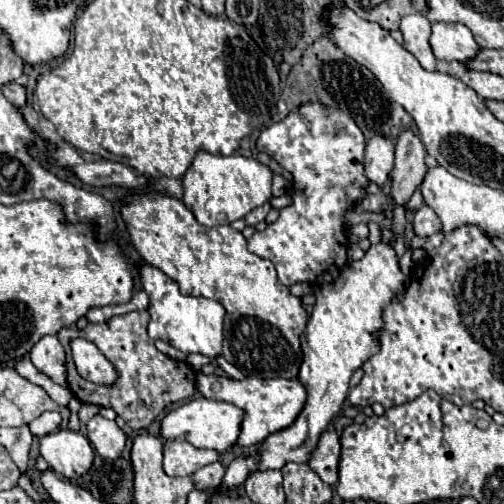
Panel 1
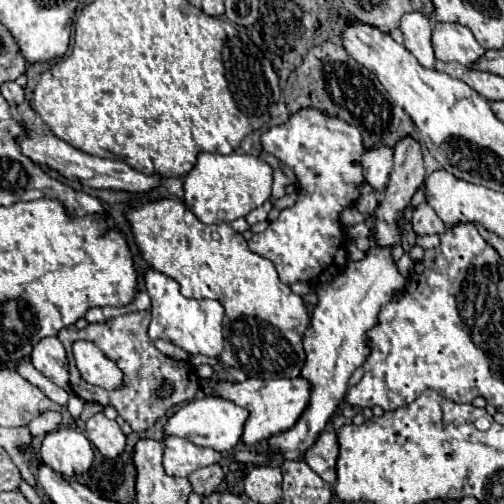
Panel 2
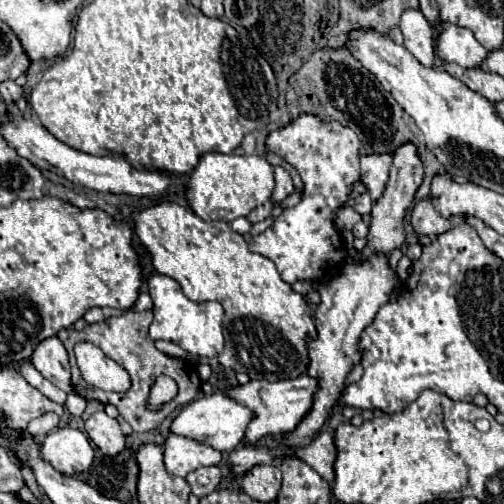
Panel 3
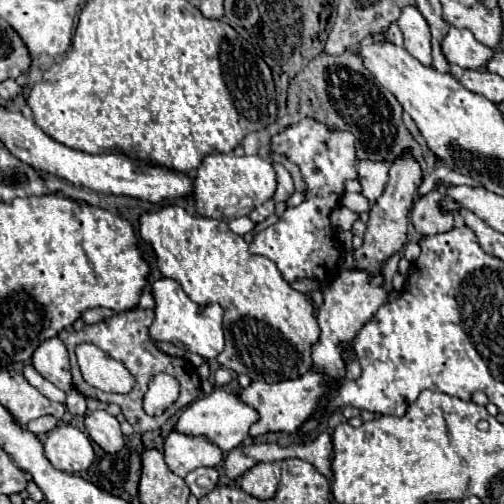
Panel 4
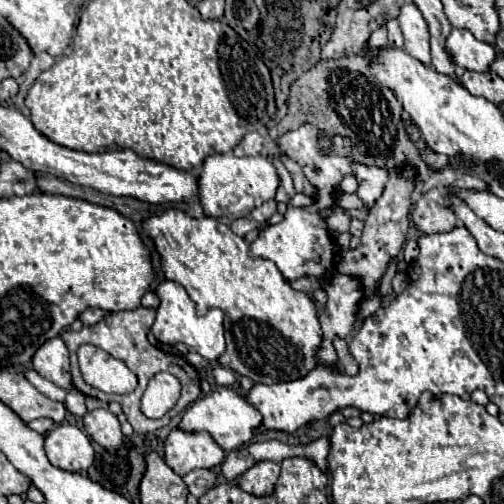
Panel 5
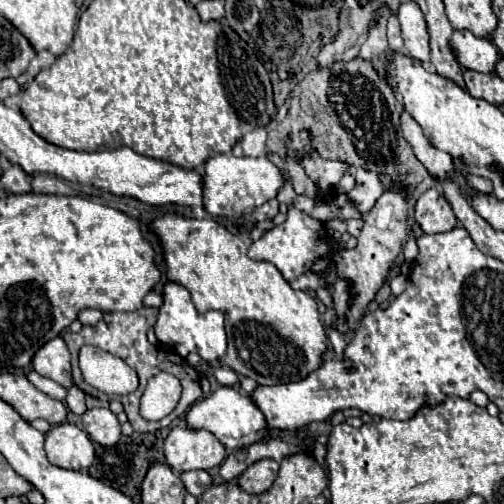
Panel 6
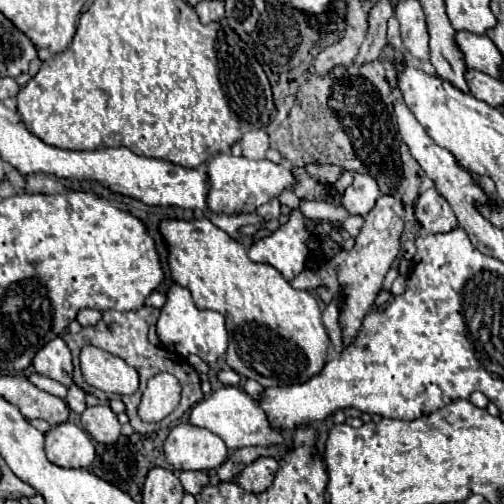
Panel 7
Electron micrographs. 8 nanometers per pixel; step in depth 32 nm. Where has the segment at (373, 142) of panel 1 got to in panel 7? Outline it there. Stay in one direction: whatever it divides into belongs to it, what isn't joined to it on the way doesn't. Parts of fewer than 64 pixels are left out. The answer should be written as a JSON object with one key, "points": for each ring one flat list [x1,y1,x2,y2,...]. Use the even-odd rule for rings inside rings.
{"points":[[354,172,354,184,344,192,342,204,348,208,350,214,366,216,372,208,376,198,380,196,380,188,374,176]]}

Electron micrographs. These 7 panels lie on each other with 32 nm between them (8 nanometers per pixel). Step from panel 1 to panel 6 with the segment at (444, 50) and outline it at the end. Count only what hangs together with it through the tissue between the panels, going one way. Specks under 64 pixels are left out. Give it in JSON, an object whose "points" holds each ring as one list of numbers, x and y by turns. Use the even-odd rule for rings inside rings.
{"points":[[454,30,450,36,450,48,456,54,458,64,476,72,494,72,494,64,500,58,496,46,486,38,476,38,468,30]]}

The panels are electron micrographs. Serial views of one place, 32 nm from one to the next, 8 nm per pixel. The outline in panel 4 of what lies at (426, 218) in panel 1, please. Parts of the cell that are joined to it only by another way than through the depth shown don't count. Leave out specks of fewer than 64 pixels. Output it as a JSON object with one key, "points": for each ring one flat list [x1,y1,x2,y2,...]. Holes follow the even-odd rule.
{"points":[[434,190,416,200,410,218,418,234,440,234,454,228,454,216,450,212,442,212,438,206,440,196,442,194]]}

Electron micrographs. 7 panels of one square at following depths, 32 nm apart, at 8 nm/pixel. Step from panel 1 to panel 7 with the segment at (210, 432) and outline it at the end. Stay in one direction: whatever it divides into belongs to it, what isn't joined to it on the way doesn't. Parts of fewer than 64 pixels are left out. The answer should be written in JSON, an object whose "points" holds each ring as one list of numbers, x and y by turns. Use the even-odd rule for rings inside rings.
{"points":[[222,386,220,390,212,392,208,398,198,402,188,416,188,422,214,432,218,438,222,438,228,450,238,450,244,446,270,446,270,444,284,442,282,434,270,426,260,404,244,390,234,386]]}

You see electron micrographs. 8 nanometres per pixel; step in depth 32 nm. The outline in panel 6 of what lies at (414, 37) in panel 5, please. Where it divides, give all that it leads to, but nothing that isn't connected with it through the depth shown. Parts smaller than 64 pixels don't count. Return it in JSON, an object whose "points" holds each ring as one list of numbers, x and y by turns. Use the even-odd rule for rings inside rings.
{"points":[[416,2,402,4,398,10,398,20,400,20,406,52,420,62,430,62,426,20,424,20,424,14,420,12,418,4]]}

